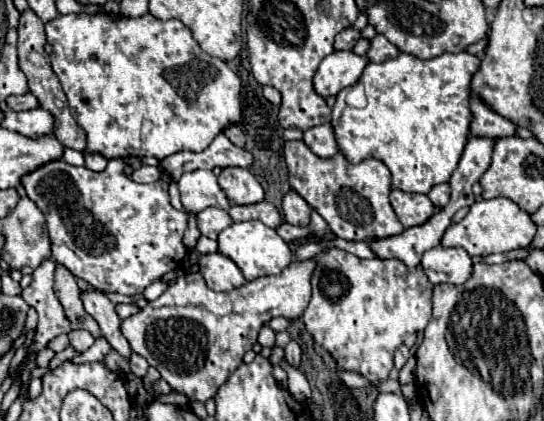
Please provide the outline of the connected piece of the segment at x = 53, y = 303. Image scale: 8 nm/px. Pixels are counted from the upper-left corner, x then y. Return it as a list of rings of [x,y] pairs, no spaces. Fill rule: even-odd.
[[[44,261],[34,271],[34,281],[22,291],[22,299],[32,305],[38,315],[38,327],[32,343],[26,347],[26,359],[22,361],[22,367],[28,363],[28,359],[34,359],[38,351],[46,349],[52,339],[56,339],[62,333],[70,333],[68,317],[64,315],[64,307],[60,307],[58,297],[54,295],[54,261]]]

